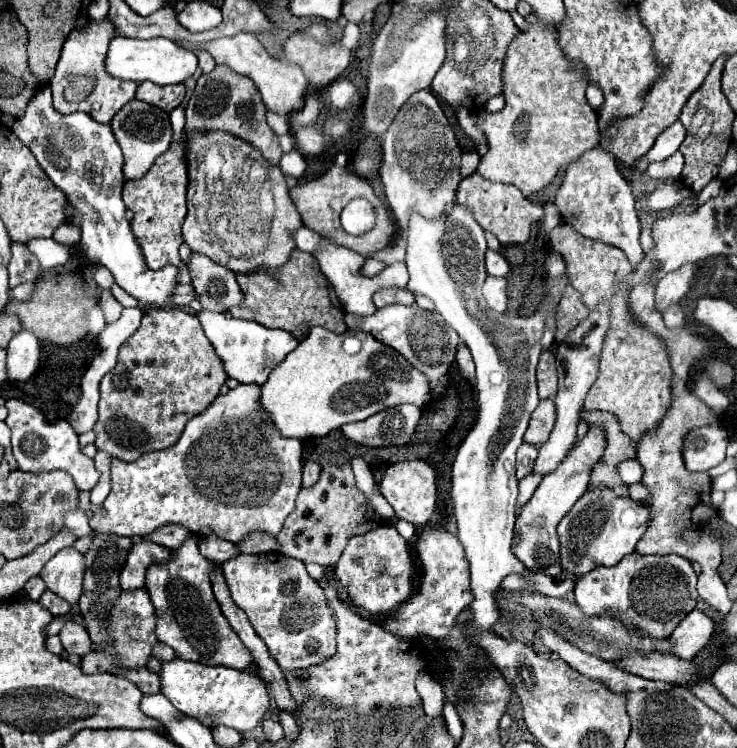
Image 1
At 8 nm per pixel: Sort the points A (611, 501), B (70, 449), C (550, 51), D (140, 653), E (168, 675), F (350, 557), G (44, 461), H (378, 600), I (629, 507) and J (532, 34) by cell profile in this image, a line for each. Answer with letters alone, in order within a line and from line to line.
A I
B G
C J
D
E
F H

